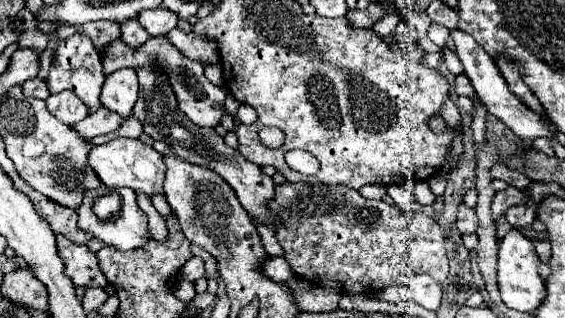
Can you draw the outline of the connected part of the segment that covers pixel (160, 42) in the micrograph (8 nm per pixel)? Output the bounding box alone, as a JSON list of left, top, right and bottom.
[101,38,227,128]

